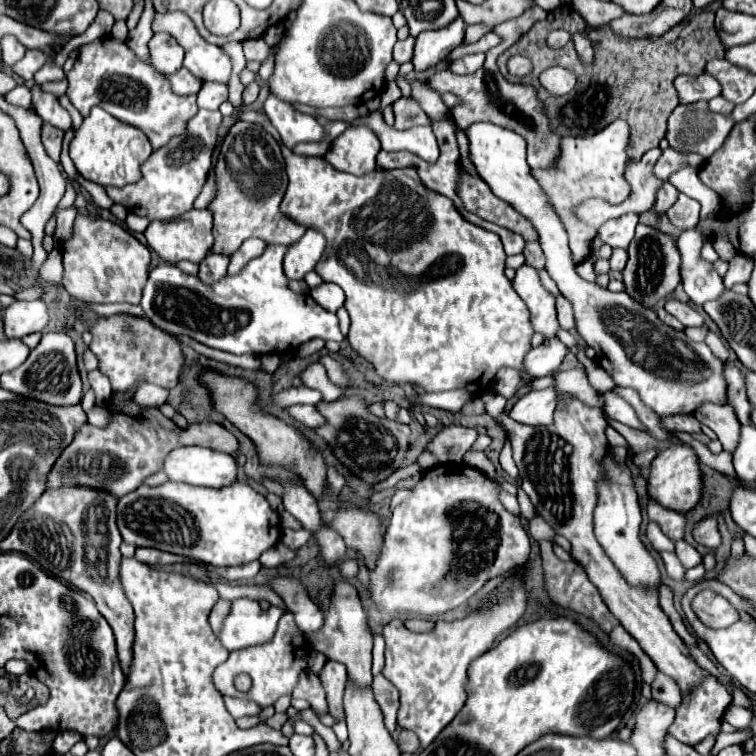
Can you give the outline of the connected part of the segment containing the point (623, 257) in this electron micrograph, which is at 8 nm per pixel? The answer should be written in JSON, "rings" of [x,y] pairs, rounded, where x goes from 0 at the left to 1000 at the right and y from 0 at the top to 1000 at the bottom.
{"rings":[[[811,329],[811,337],[808,337],[806,348],[808,348],[808,356],[824,358],[827,348],[829,348],[829,332],[827,329]]]}

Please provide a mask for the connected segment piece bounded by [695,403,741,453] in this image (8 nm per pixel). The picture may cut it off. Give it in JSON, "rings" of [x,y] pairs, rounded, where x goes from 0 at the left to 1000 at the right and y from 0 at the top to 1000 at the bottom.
{"rings":[[[933,533],[930,538],[925,538],[925,544],[919,544],[919,552],[951,575],[951,583],[959,597],[970,599],[975,594],[978,575],[980,575],[980,560],[964,536]]]}

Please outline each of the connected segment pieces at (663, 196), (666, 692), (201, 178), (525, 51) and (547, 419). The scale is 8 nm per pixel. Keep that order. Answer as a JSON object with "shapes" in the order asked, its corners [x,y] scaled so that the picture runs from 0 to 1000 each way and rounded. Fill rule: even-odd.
{"shapes":[[[[880,239],[877,242],[877,247],[872,250],[872,258],[869,258],[869,266],[866,266],[866,271],[864,271],[864,282],[869,282],[869,284],[874,284],[874,282],[880,282],[893,266],[896,266],[896,261],[898,261],[898,253],[885,242],[885,239]]],[[[869,888],[866,898],[861,903],[861,917],[874,930],[885,930],[885,935],[896,935],[901,930],[898,906],[885,893],[877,893],[874,888]]],[[[263,144],[263,149],[247,163],[247,171],[242,179],[229,181],[218,194],[210,194],[200,202],[200,208],[189,216],[189,237],[165,245],[160,250],[142,247],[142,258],[149,263],[149,269],[160,269],[168,274],[168,279],[194,287],[197,292],[224,292],[245,279],[255,276],[255,266],[266,255],[274,229],[279,221],[279,202],[287,189],[287,171],[292,165],[292,149],[290,147],[274,147]]],[[[742,7],[734,15],[729,15],[721,28],[708,30],[702,36],[702,41],[697,41],[668,70],[663,70],[657,78],[657,89],[665,102],[679,104],[679,110],[702,112],[710,120],[710,128],[718,136],[721,152],[726,157],[729,173],[737,176],[739,181],[784,179],[784,176],[800,171],[800,165],[811,163],[813,157],[829,160],[829,165],[835,168],[829,205],[832,205],[832,213],[843,213],[858,197],[869,194],[872,187],[880,181],[882,157],[885,157],[888,147],[898,139],[896,120],[890,115],[890,104],[896,99],[922,102],[930,97],[935,81],[959,75],[959,62],[954,60],[943,30],[946,30],[946,17],[930,15],[930,28],[906,28],[906,30],[893,33],[888,41],[882,41],[874,49],[851,49],[851,52],[819,49],[806,38],[806,33],[779,38],[776,49],[784,54],[787,86],[771,89],[761,70],[758,54],[753,54],[745,65],[726,65],[721,60],[721,49],[731,38],[747,38],[750,44],[758,46],[758,44],[771,44],[776,36],[771,30],[771,22],[766,22],[763,15],[758,15],[750,7]],[[676,73],[692,73],[692,75],[702,78],[702,83],[705,83],[702,99],[697,99],[697,102],[673,99],[668,83]],[[734,86],[742,86],[742,89],[758,94],[763,102],[761,118],[745,128],[726,126],[713,110],[716,94],[734,89]]],[[[734,515],[700,517],[681,533],[673,552],[692,562],[729,562],[734,536]]]]}

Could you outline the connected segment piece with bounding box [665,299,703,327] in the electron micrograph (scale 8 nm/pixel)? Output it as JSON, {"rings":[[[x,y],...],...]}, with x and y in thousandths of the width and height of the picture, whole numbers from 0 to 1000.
{"rings":[[[885,396],[880,401],[880,409],[890,419],[896,419],[903,427],[903,433],[927,433],[930,430],[930,419],[919,409],[914,409],[909,401],[901,401],[896,396]]]}

